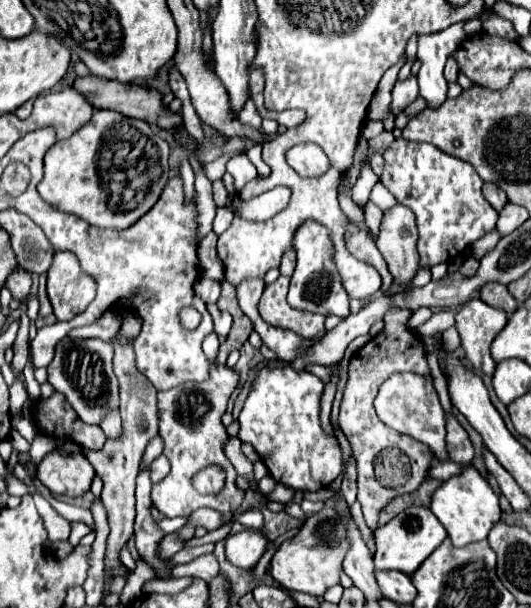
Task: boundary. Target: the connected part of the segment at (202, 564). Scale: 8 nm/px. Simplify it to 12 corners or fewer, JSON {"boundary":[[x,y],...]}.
{"boundary":[[213,553],[177,565],[169,579],[201,577],[209,583],[219,573]]}

